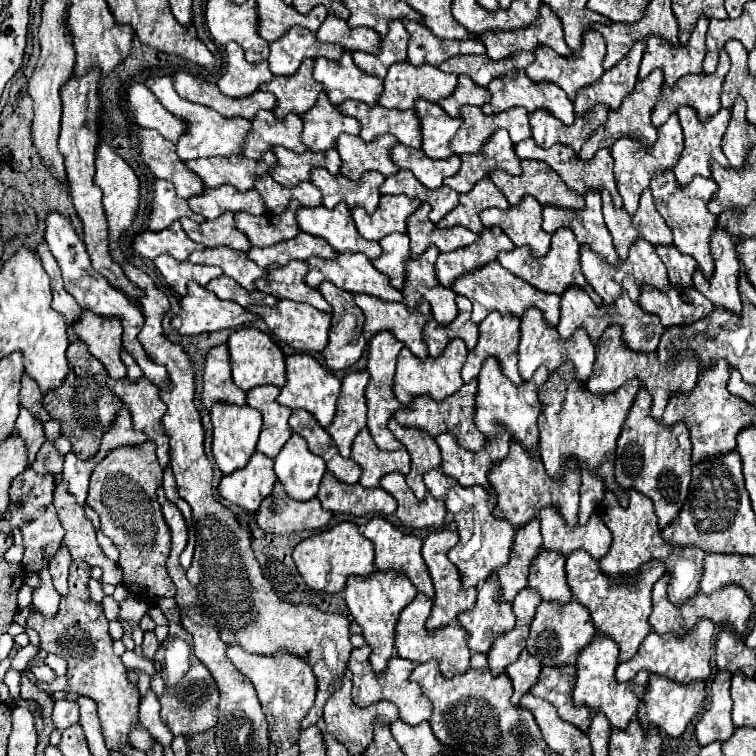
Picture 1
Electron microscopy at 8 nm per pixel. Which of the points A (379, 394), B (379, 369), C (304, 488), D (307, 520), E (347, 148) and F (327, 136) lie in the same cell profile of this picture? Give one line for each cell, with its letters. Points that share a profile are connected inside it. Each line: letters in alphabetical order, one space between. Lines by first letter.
A B
C
D
E
F

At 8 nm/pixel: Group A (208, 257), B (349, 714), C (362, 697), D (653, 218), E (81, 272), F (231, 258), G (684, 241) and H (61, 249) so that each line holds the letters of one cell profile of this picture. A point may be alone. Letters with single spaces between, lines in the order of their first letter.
A F
B
C
D
E H
G

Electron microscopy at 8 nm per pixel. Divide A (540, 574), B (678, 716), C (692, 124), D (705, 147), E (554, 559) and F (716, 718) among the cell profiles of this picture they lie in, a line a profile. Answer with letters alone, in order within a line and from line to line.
A E
B
C D
F

